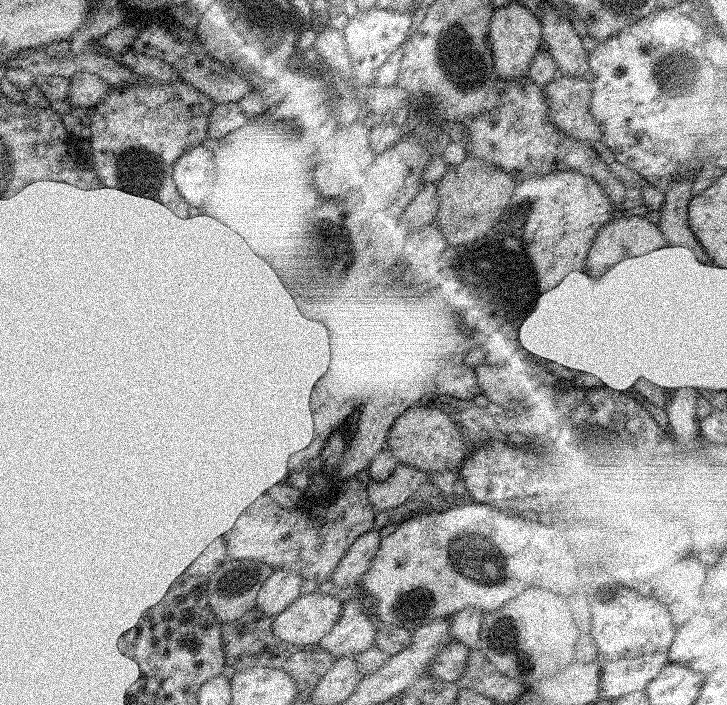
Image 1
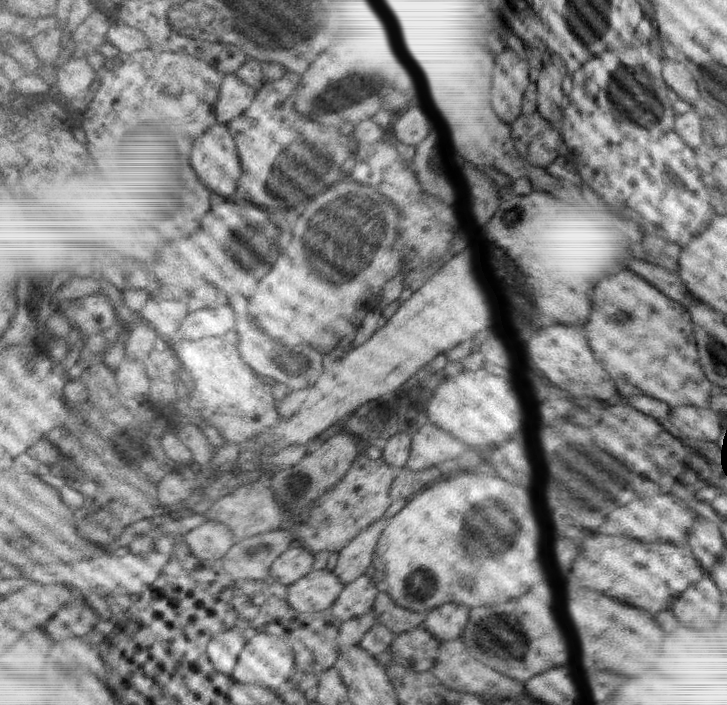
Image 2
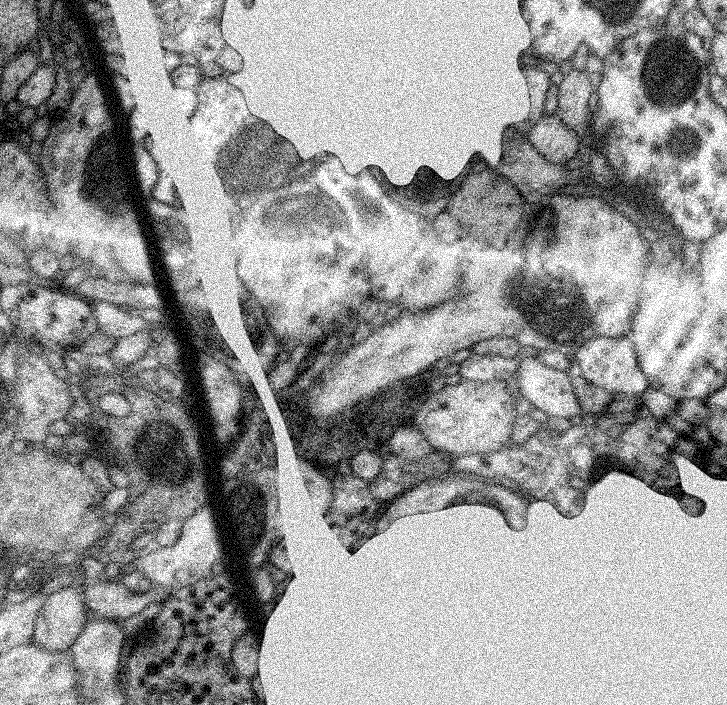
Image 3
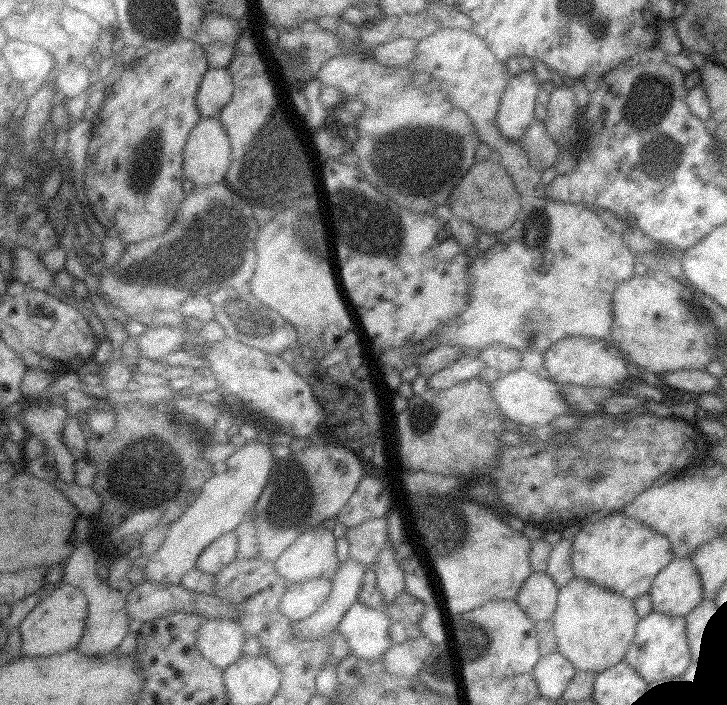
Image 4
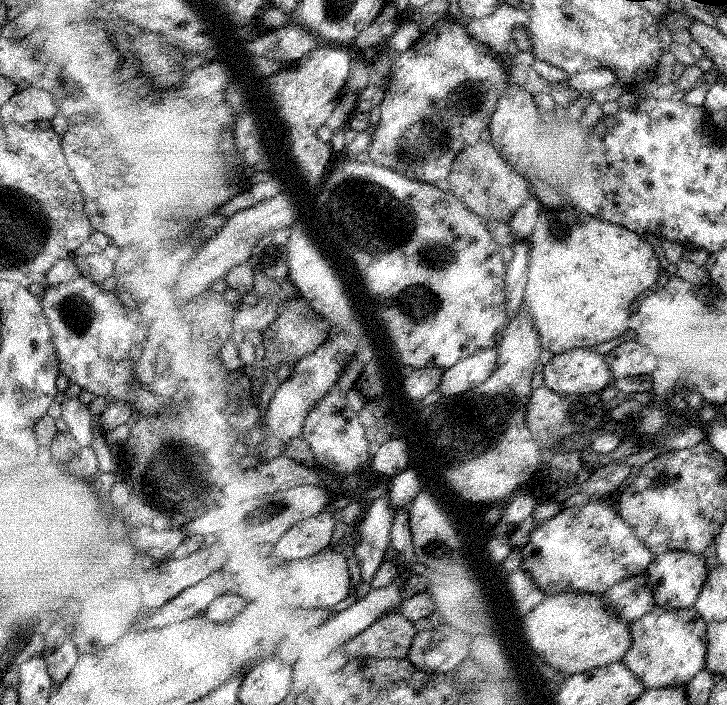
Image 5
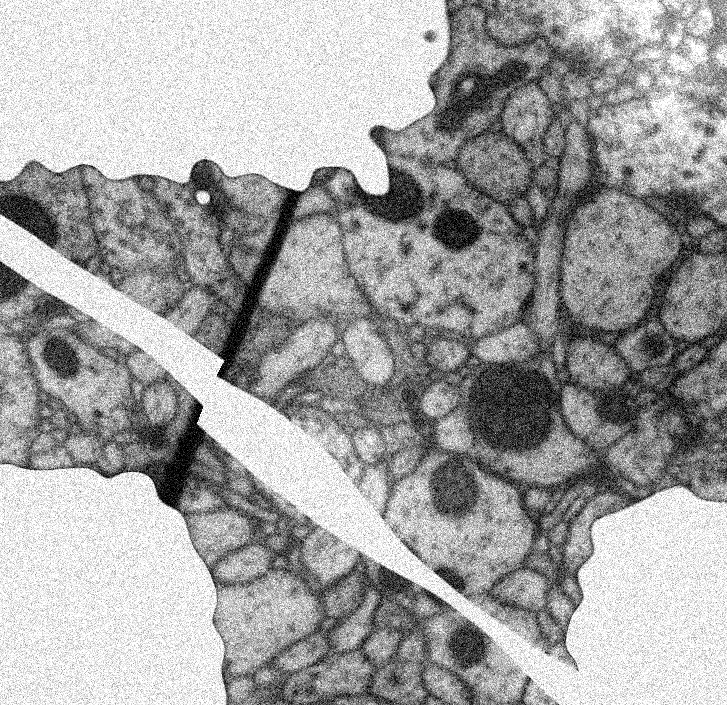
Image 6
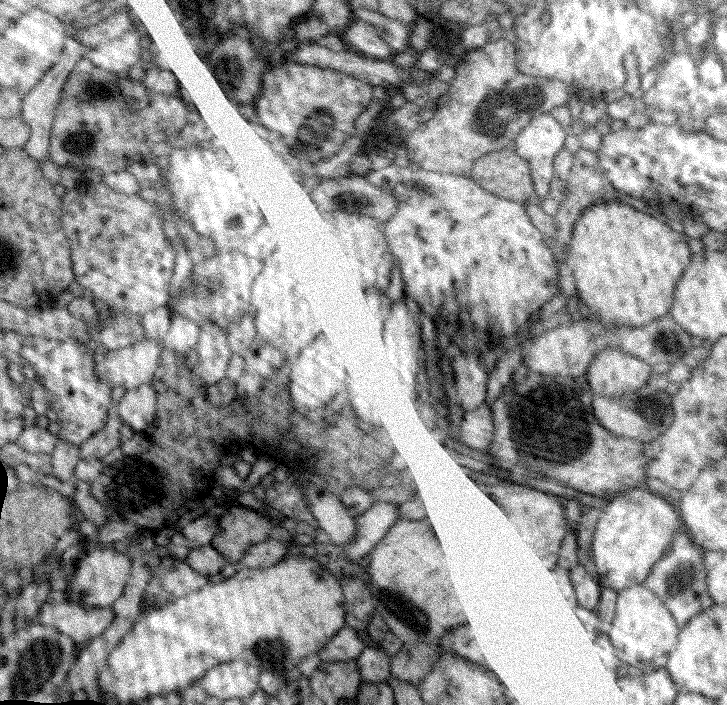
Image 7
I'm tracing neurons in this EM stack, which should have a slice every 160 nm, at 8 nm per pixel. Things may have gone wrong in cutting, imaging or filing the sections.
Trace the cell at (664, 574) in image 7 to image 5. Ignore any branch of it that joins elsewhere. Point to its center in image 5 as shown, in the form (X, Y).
(635, 597)

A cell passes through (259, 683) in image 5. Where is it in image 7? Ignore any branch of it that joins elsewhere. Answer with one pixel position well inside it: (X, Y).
(235, 680)

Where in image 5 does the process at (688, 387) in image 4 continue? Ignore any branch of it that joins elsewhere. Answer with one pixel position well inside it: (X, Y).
(631, 360)

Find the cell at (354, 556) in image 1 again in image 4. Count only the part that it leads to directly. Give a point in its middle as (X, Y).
(350, 580)

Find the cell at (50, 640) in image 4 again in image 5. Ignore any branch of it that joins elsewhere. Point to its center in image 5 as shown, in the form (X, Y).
(109, 613)

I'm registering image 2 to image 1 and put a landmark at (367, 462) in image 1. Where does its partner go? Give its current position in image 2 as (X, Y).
(381, 441)

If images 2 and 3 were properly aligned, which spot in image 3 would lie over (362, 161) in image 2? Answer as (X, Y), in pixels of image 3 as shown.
(318, 162)

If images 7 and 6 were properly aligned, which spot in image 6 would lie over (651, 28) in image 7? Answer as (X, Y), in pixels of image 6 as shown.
(659, 6)

